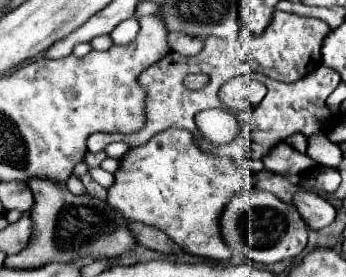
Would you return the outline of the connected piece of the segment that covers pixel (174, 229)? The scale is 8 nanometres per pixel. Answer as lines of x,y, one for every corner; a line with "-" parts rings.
175,128
155,134
145,146
129,150
121,158
107,204
127,220
157,226
189,254
229,260
231,250
219,236
219,212
235,192
251,188
255,188
255,172
249,166
239,168
233,158
199,150
191,132

